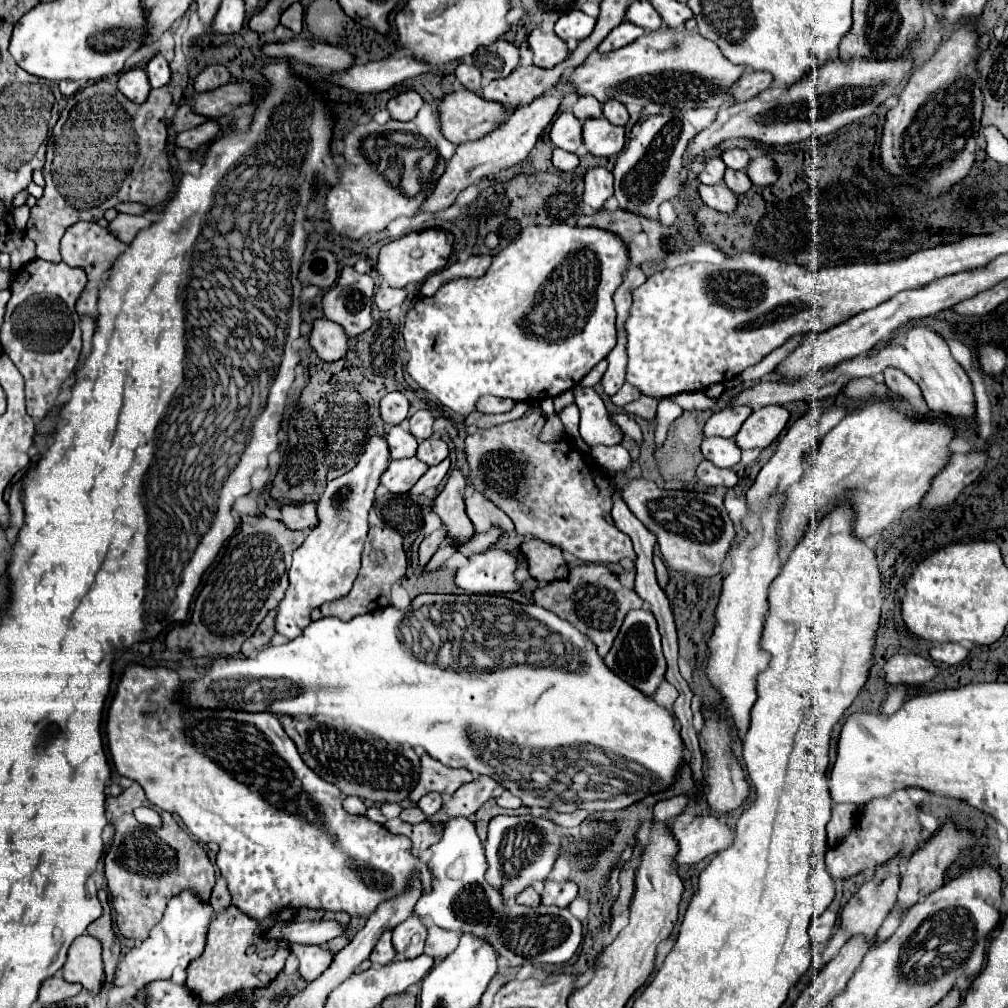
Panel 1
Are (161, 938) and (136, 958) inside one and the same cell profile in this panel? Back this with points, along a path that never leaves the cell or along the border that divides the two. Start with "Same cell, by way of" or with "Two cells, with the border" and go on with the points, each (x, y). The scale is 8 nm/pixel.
Same cell, by way of (148, 948)

